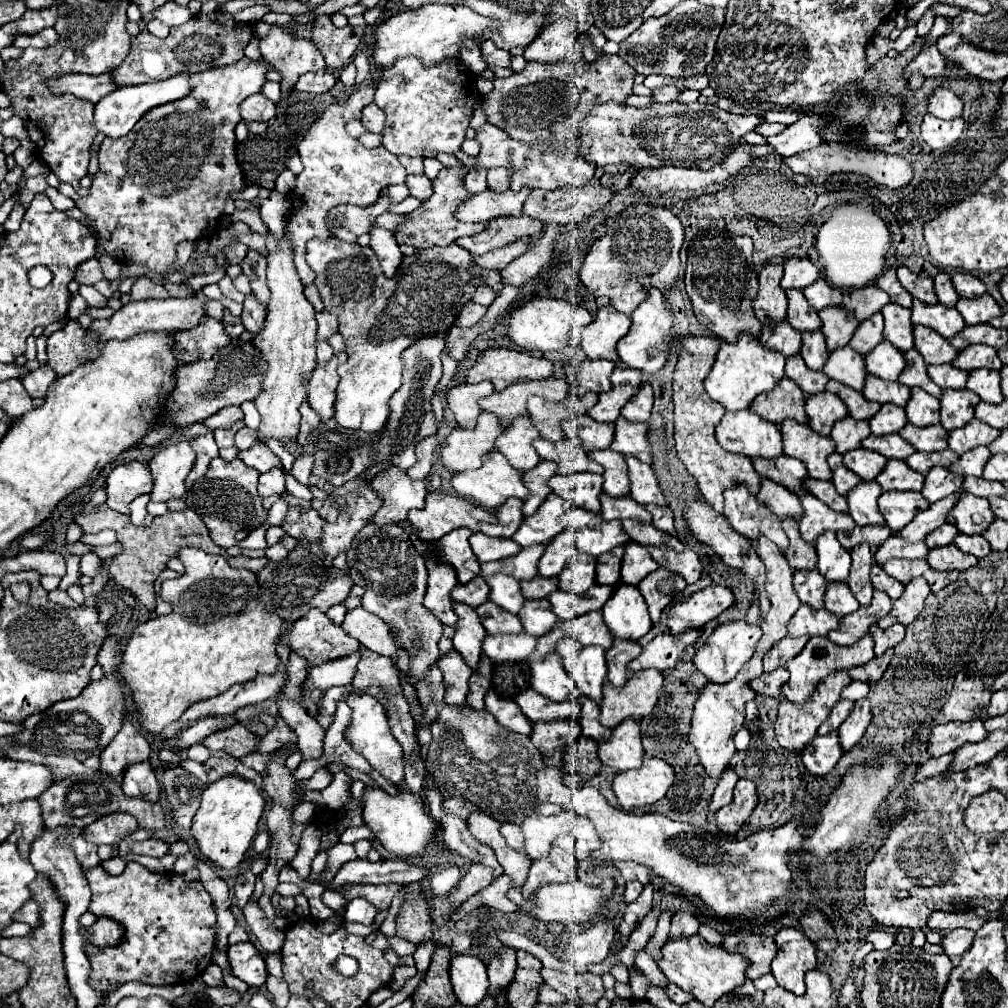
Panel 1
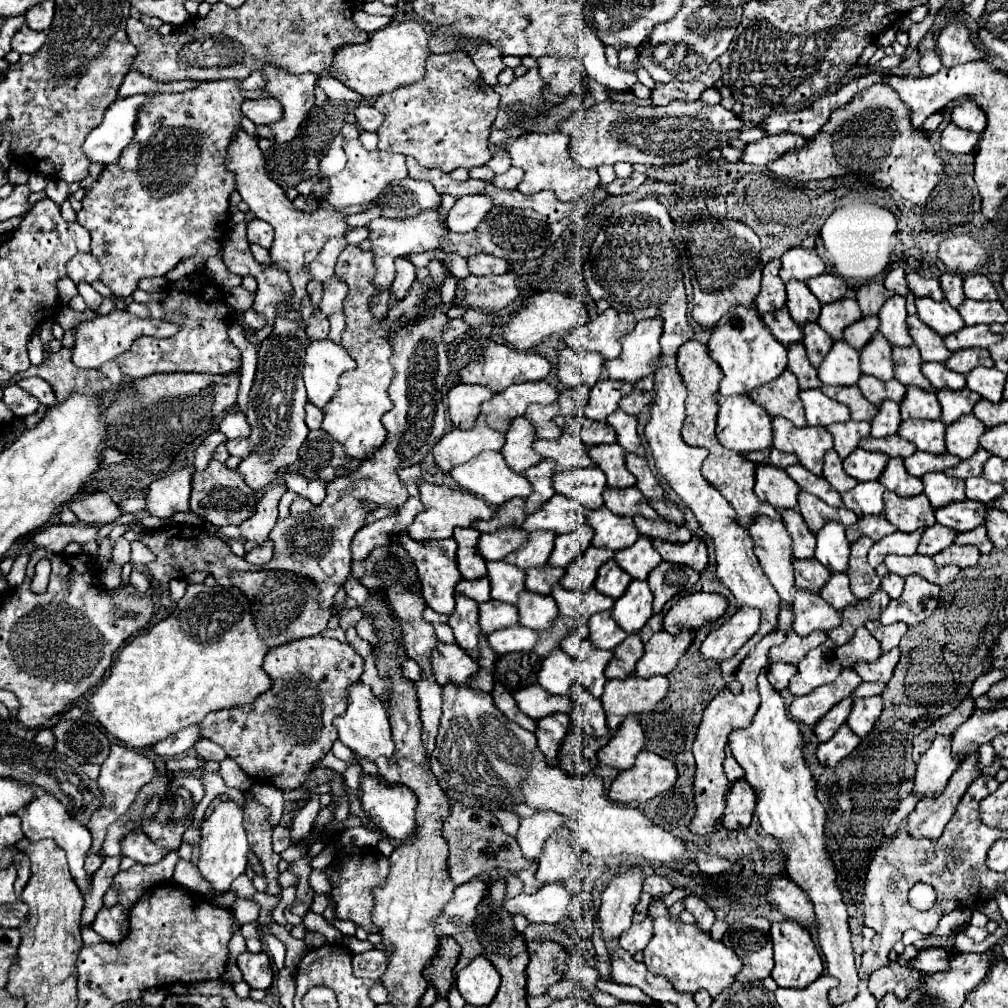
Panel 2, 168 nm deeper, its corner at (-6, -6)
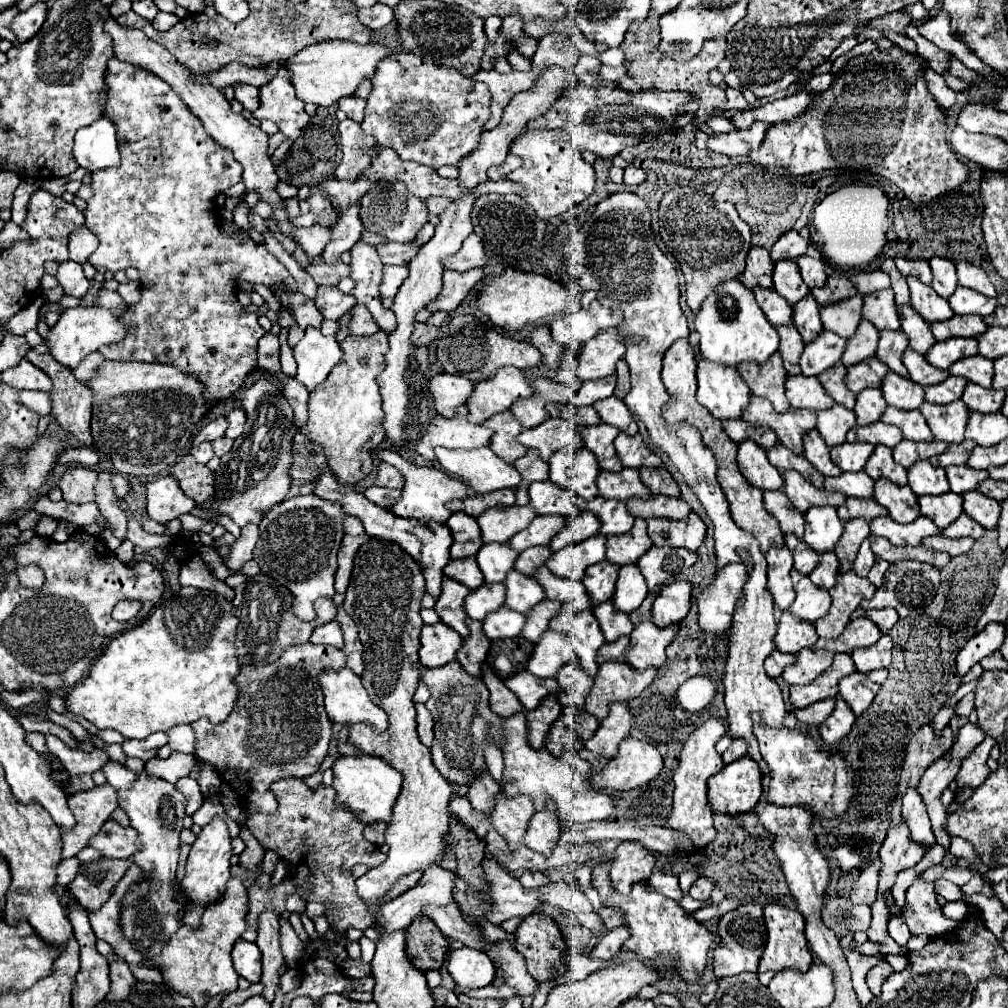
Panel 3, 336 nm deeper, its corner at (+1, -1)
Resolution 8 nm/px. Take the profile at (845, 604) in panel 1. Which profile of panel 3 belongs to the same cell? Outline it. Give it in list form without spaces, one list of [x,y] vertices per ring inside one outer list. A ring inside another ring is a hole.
[[[825,551],[819,555],[819,565],[809,573],[809,579],[823,589],[831,589],[833,581],[837,579],[837,573],[839,573],[837,555],[833,551]]]

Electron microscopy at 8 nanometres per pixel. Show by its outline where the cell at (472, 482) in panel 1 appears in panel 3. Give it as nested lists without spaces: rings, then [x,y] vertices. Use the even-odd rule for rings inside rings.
[[[489,447],[471,451],[463,449],[435,449],[437,461],[451,475],[473,487],[477,493],[489,493],[505,487],[517,487],[521,481],[519,471],[499,459]]]

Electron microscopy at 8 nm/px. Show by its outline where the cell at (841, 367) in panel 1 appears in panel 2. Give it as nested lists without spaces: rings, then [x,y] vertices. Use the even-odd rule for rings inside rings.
[[[844,340],[834,344],[818,368],[818,378],[832,386],[856,386],[860,376],[860,354]]]

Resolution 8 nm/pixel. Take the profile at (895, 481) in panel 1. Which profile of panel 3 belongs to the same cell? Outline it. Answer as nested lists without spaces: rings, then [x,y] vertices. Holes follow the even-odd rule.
[[[885,445],[875,447],[875,451],[871,453],[871,457],[869,457],[867,465],[865,465],[865,471],[873,479],[887,477],[897,485],[907,485],[907,469],[893,461],[893,453]]]

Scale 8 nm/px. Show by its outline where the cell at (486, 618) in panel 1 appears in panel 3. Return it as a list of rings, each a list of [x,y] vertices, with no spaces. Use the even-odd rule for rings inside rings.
[[[483,583],[481,587],[473,589],[465,597],[465,613],[471,619],[483,621],[489,611],[503,607],[505,603],[505,585],[503,583]]]

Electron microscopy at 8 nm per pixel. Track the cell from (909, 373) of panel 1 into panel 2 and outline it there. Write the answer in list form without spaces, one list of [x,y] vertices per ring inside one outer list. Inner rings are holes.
[[[916,346],[910,348],[894,348],[892,350],[894,368],[896,368],[896,380],[900,380],[904,386],[918,386],[922,390],[934,390],[928,378],[922,374],[922,358],[920,350]]]

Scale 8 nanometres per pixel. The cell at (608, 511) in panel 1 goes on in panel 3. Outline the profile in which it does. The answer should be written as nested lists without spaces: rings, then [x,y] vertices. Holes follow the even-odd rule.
[[[621,469],[619,473],[609,473],[609,471],[599,471],[597,475],[597,489],[599,495],[605,499],[619,499],[627,501],[631,497],[643,497],[647,499],[651,495],[649,487],[641,481],[637,469]]]

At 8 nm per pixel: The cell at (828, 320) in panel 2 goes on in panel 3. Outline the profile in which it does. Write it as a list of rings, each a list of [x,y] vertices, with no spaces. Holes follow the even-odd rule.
[[[833,275],[825,281],[823,287],[817,287],[811,291],[817,299],[819,305],[827,305],[827,303],[837,303],[837,301],[843,301],[847,297],[853,297],[857,295],[857,289],[851,285],[851,281],[845,277],[845,275]]]

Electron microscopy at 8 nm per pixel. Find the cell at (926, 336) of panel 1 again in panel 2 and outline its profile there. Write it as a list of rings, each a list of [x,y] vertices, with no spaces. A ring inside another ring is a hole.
[[[908,316],[906,322],[910,328],[910,336],[914,338],[914,344],[922,352],[924,362],[946,362],[952,356],[952,352],[944,346],[944,338],[928,326],[924,326],[918,316]]]

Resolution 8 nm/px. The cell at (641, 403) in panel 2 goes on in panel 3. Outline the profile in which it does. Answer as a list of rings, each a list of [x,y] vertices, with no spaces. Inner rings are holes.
[[[619,361],[617,363],[617,391],[615,391],[615,397],[617,399],[623,399],[631,389],[631,383],[629,383],[629,367],[625,361]]]

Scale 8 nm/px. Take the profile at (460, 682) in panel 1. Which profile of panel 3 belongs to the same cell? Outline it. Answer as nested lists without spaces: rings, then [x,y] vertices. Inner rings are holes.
[[[435,623],[435,625],[423,625],[421,629],[421,665],[425,667],[441,667],[457,657],[457,651],[463,643],[461,635],[447,627],[445,623]]]

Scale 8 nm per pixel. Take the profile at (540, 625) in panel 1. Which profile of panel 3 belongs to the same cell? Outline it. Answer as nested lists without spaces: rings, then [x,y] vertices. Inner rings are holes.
[[[511,569],[507,573],[505,587],[507,587],[505,605],[511,607],[513,611],[519,611],[519,613],[527,613],[545,597],[543,587],[533,577],[527,577],[515,569]]]

